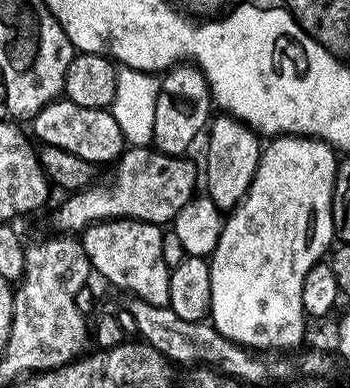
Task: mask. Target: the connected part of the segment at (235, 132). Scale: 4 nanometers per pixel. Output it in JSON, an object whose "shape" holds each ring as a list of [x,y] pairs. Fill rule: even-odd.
{"shape":[[[225,113],[211,118],[205,139],[204,191],[221,212],[229,213],[245,201],[262,160],[264,143],[251,127]]]}

